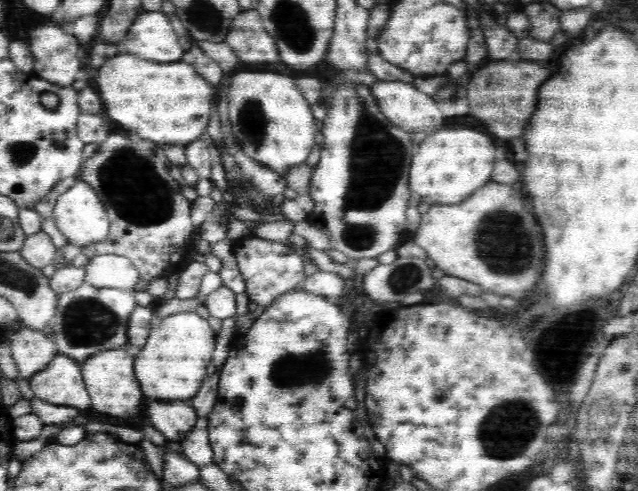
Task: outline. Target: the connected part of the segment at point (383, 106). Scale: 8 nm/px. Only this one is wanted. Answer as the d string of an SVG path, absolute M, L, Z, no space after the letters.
M379 80L370 86L372 95L378 103L378 110L396 126L412 132L425 131L429 128L438 129L438 120L443 118L442 112L438 109L432 97L420 92L413 84L402 81Z

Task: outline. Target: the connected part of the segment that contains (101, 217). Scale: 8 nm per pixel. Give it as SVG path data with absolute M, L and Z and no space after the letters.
M77 181L66 192L58 196L53 208L53 215L57 228L61 231L68 243L84 248L86 245L102 242L110 234L110 221L100 197L86 181Z

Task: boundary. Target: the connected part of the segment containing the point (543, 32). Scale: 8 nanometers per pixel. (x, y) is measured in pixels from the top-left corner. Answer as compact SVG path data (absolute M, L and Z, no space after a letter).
M532 1L523 10L531 23L528 37L549 42L556 32L560 32L561 10L556 5L544 1Z

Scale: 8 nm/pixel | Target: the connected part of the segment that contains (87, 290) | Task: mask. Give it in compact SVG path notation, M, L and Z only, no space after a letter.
M86 282L76 290L59 295L56 314L49 322L57 352L82 362L93 354L124 346L129 316L137 306L133 290L96 288Z

